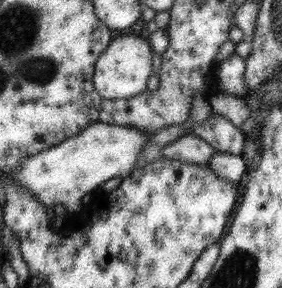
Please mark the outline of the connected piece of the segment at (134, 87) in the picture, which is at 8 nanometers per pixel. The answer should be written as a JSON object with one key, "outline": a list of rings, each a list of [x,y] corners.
{"outline":[[[122,36],[116,38],[108,45],[102,56],[95,62],[96,78],[92,78],[92,83],[96,82],[96,90],[99,94],[104,94],[105,99],[124,99],[135,97],[147,89],[148,78],[152,76],[152,49],[149,40],[144,40],[144,36]]]}

